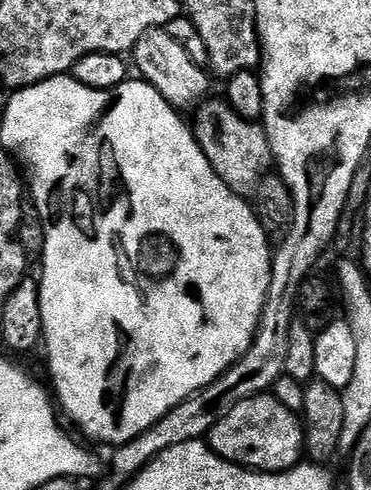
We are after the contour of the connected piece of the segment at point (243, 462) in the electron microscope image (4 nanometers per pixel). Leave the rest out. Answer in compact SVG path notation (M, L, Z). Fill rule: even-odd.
M271 392L232 403L216 419L206 441L212 451L226 461L235 466L245 466L247 470L263 470L265 474L277 474L299 466L306 454L301 415L286 408L286 404L282 404Z

